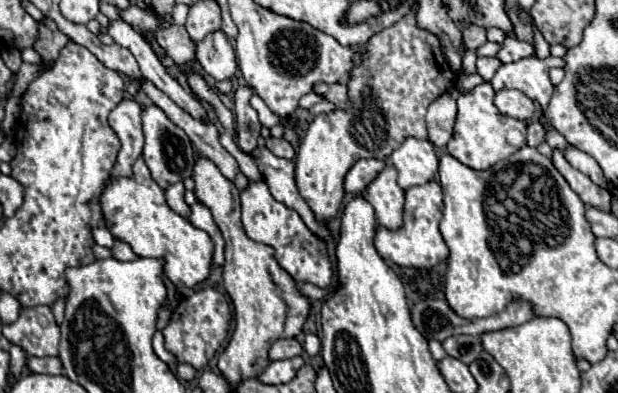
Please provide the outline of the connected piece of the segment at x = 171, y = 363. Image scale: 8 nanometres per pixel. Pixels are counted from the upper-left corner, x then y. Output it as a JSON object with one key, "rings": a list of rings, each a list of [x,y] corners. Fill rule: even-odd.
{"rings":[[[156,331],[154,333],[154,351],[156,351],[156,355],[164,361],[164,363],[168,363],[168,367],[176,367],[176,359],[174,359],[174,355],[170,355],[166,349],[164,349],[164,337],[162,337],[162,333],[160,331]]]}

